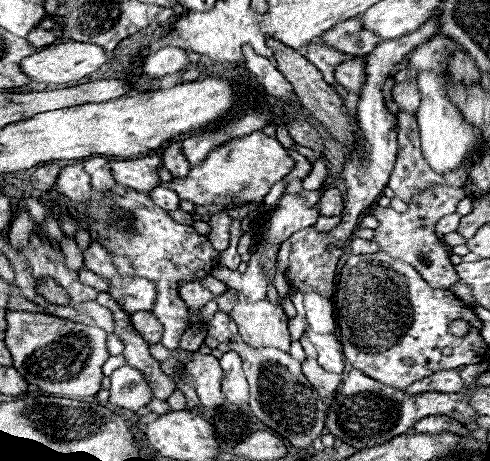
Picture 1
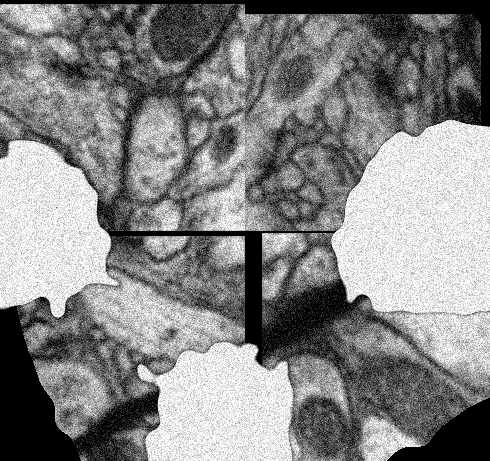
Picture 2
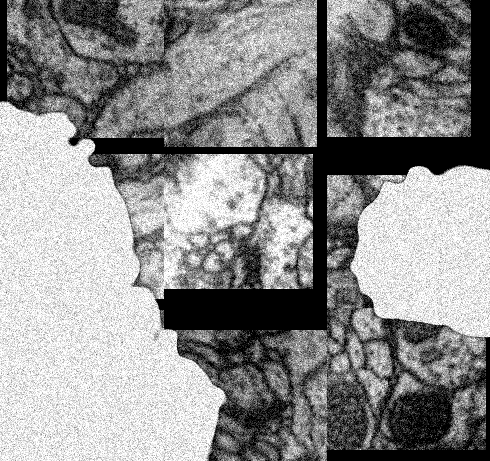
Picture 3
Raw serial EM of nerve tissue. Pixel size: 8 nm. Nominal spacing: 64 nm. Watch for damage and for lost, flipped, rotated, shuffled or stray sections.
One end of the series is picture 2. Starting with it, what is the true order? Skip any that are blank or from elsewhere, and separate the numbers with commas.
2, 3, 1

